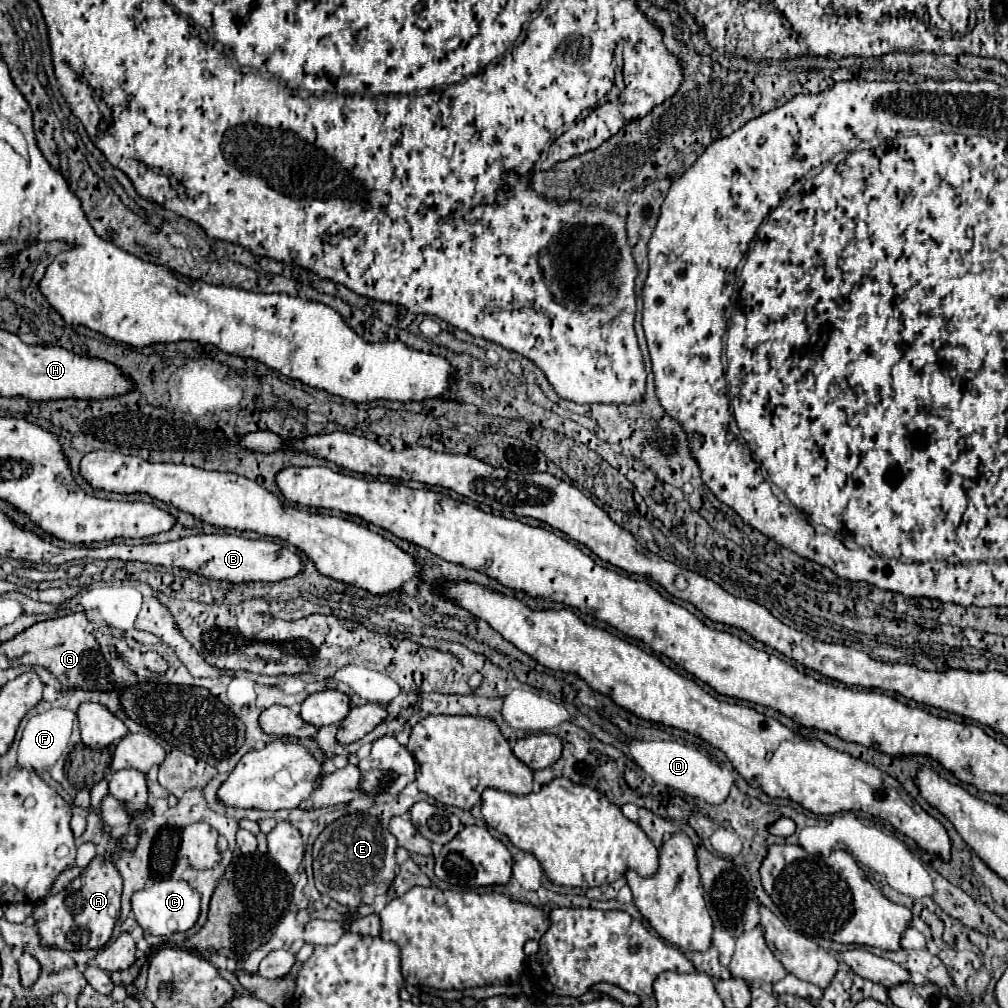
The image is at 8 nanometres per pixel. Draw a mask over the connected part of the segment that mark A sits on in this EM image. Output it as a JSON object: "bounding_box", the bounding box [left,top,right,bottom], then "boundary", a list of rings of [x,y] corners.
{"bounding_box":[32,856,122,950],"boundary":[[[106,856],[92,858],[92,862],[84,868],[84,874],[66,890],[34,904],[32,916],[36,914],[40,944],[62,950],[102,948],[110,940],[114,924],[120,916],[120,894],[122,878],[116,866]]]}

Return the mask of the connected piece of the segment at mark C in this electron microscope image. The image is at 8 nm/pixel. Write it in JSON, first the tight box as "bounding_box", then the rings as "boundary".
{"bounding_box":[132,880,200,936],"boundary":[[[160,880],[148,884],[144,890],[138,890],[132,896],[132,912],[142,930],[152,936],[170,936],[174,932],[186,932],[196,924],[200,916],[200,894],[192,890],[184,880]]]}

